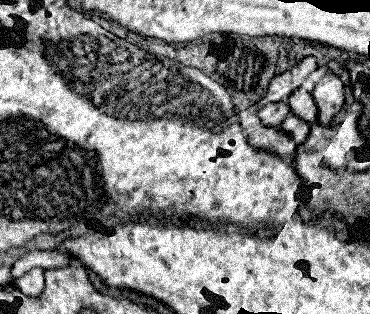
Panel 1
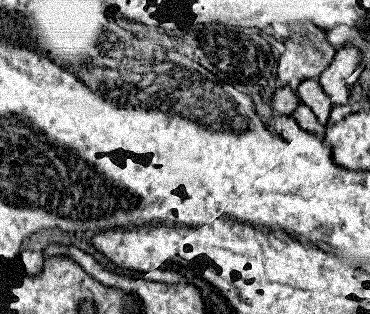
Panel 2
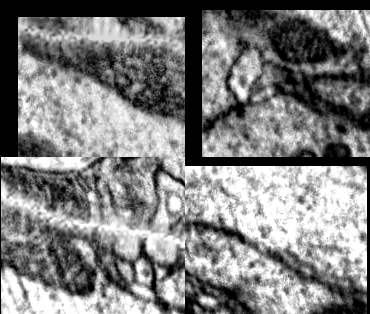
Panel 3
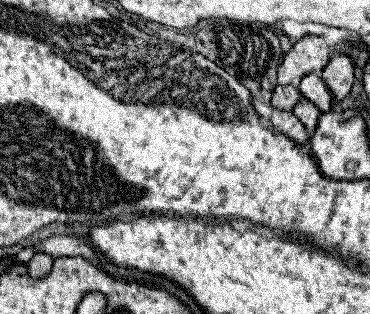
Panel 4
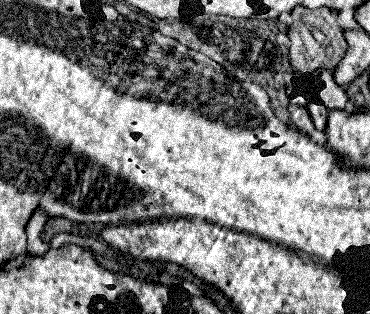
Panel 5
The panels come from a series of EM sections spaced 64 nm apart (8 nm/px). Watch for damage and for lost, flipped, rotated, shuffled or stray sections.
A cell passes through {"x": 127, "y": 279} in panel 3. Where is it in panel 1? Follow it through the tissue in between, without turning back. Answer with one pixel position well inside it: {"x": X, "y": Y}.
{"x": 274, "y": 141}

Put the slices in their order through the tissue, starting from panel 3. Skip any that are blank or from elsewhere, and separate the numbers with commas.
3, 5, 2, 4, 1

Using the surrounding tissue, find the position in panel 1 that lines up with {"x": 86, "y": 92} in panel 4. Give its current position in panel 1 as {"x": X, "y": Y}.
{"x": 80, "y": 104}

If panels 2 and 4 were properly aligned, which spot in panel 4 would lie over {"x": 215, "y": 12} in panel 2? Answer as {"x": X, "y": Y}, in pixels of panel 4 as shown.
{"x": 222, "y": 5}

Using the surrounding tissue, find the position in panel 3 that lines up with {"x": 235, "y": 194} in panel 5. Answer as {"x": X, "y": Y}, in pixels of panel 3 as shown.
{"x": 238, "y": 205}

